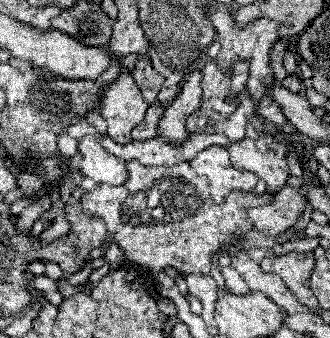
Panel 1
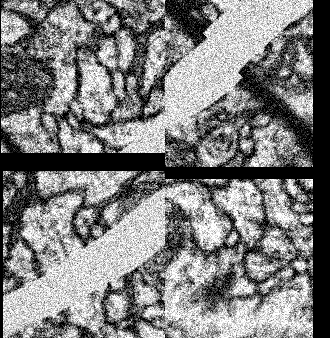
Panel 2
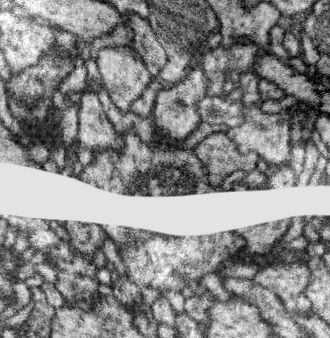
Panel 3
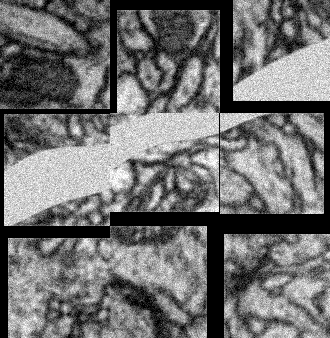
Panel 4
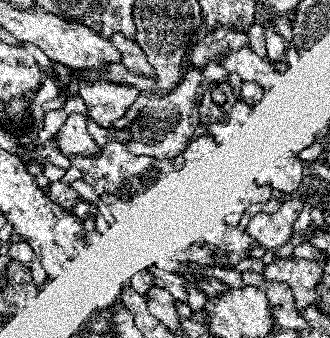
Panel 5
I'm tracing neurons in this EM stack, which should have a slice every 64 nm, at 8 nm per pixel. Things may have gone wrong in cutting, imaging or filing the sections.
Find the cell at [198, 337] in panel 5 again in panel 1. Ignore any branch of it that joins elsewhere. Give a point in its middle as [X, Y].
[182, 337]

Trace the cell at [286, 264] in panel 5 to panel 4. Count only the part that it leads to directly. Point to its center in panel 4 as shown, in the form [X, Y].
[305, 287]

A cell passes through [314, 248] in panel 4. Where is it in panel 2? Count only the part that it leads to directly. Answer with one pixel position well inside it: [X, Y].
[277, 251]

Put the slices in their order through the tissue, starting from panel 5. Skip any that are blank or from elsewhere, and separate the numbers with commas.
5, 3, 1, 4, 2

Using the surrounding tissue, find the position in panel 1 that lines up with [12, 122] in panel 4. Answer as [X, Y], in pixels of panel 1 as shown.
[18, 151]

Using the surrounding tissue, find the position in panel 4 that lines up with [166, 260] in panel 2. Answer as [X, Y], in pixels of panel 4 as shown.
[195, 205]

